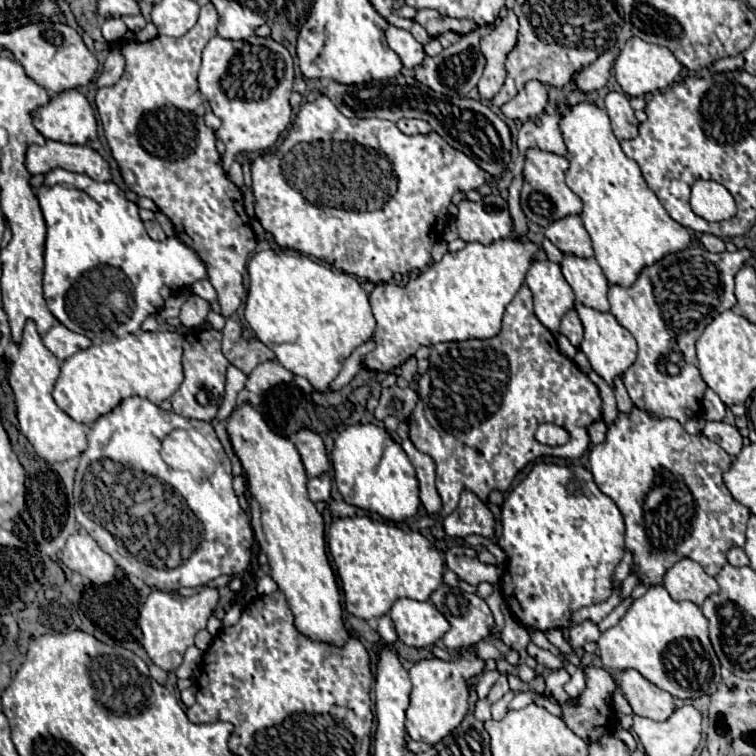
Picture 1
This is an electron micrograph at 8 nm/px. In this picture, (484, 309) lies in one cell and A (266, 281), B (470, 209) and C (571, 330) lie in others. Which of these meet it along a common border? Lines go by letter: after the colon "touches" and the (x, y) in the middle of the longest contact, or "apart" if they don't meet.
A: touches (372, 315)
B: touches (490, 242)
C: apart

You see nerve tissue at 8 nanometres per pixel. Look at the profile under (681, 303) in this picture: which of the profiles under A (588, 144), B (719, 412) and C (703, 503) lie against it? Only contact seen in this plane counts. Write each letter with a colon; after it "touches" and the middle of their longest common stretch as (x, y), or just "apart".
A: touches (650, 265)
B: touches (702, 400)
C: touches (656, 416)

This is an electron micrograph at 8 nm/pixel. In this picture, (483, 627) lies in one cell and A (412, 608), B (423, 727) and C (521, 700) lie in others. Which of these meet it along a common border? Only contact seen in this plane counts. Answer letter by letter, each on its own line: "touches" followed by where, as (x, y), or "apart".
A: touches (444, 617)
B: touches (467, 647)
C: apart

